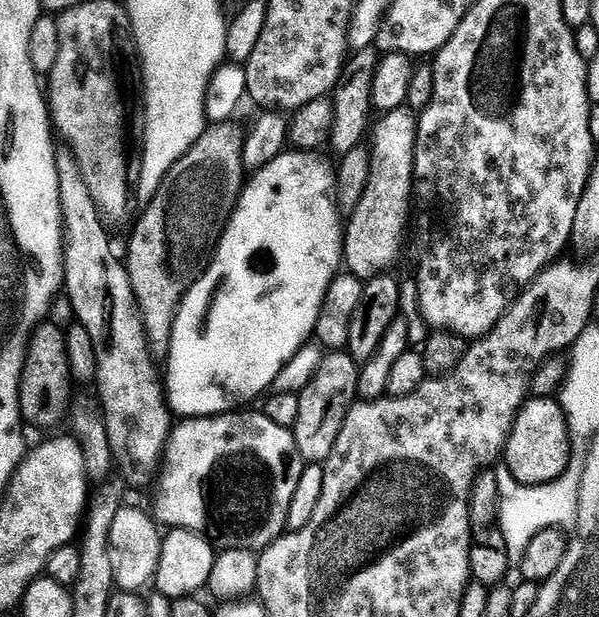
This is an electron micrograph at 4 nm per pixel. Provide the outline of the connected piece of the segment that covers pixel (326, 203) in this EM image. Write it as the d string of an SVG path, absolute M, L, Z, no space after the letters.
M289 150L243 184L236 212L228 228L227 223L223 228L210 262L180 300L172 322L172 341L166 347L166 403L177 416L202 419L243 408L243 403L258 398L279 377L280 370L295 357L300 342L315 332L328 287L342 267L342 227L336 224L334 171L318 156Z

